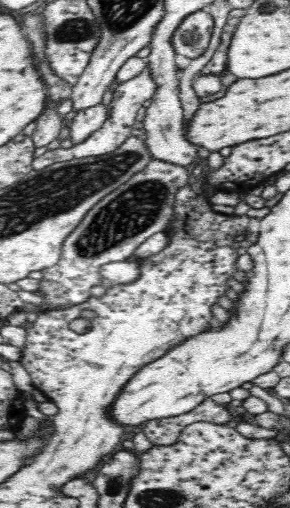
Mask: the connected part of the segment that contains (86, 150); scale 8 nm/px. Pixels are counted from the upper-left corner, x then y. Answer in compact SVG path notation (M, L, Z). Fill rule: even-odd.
M147 66L143 68L135 78L118 84L116 91L113 94L107 110L107 118L104 120L103 126L98 128L91 136L87 137L82 144L71 146L71 148L59 148L56 150L47 151L43 156L35 158L32 163L32 169L41 171L43 168L52 166L57 162L66 162L74 159L88 158L93 156L107 155L109 152L114 152L119 146L122 146L131 135L131 128L135 124L137 111L142 107L145 100L149 100L155 94L158 84L153 80L151 69Z

